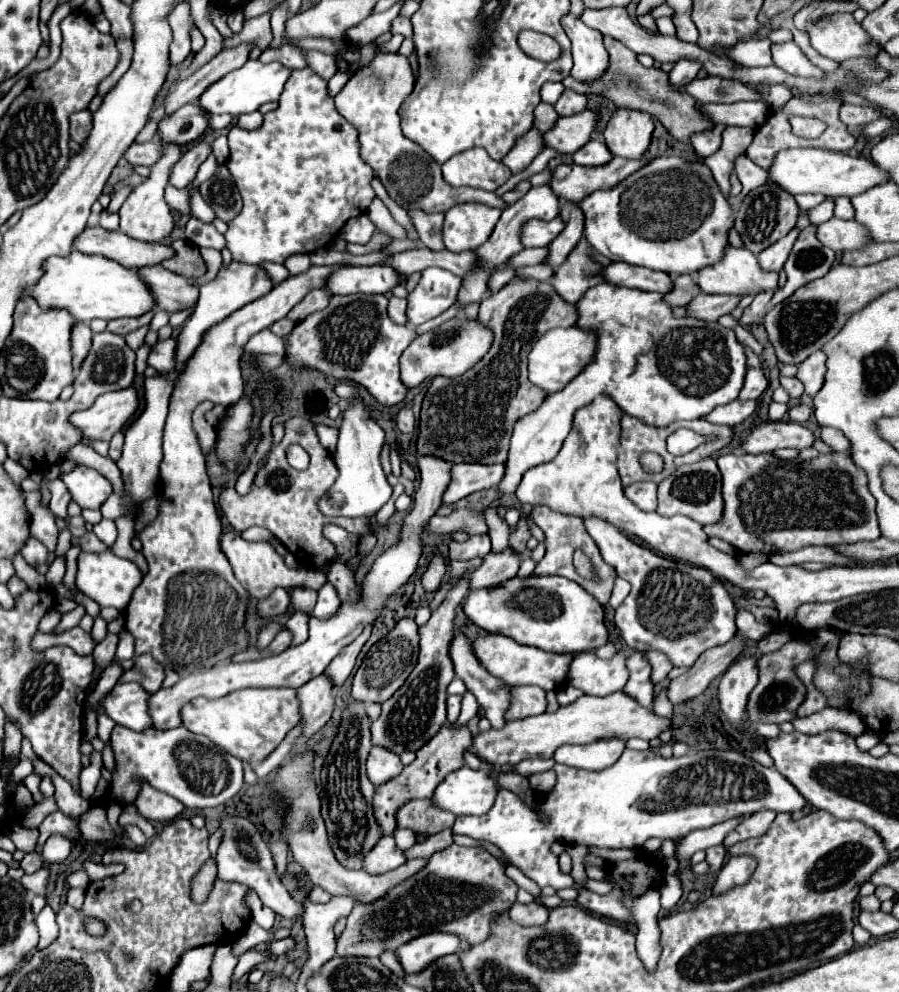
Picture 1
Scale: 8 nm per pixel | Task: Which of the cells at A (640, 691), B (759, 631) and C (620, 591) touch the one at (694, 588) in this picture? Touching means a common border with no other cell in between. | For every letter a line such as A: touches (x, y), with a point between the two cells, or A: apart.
A: touches (637, 650)
B: touches (735, 621)
C: touches (629, 589)

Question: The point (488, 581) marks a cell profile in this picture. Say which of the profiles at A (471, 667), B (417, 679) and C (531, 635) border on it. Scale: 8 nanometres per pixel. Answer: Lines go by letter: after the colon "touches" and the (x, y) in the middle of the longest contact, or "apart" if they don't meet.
A: apart
B: touches (468, 585)
C: touches (491, 587)

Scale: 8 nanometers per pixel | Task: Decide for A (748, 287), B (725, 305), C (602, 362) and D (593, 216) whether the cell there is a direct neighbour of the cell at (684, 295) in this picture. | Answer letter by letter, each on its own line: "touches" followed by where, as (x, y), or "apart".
A: touches (696, 283)
B: touches (693, 298)
C: touches (667, 302)
D: touches (685, 273)

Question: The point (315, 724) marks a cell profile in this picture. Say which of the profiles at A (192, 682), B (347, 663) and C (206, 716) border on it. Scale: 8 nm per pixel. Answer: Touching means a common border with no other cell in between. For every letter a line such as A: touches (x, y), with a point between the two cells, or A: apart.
A: touches (308, 681)
B: touches (330, 681)
C: touches (298, 706)

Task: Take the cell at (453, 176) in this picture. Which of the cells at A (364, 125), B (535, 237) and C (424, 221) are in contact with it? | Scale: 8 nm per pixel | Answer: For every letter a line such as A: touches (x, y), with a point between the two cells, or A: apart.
A: touches (462, 186)
B: apart
C: apart

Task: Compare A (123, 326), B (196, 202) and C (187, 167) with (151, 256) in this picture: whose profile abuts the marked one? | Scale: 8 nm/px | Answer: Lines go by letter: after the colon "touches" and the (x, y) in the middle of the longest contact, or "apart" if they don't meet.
A: apart
B: apart
C: apart

